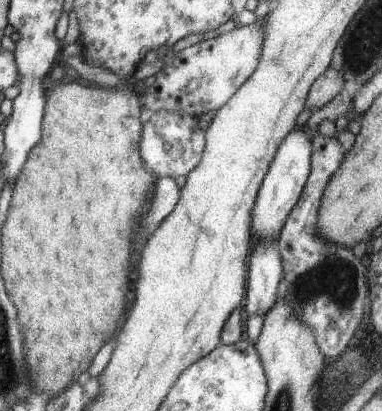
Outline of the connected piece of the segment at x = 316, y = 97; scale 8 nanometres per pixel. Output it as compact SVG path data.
M329 65L327 70L324 70L324 73L320 74L320 77L317 77L315 83L311 86L304 108L308 108L312 112L320 106L324 106L326 102L340 94L343 84L344 76L342 76L342 72Z

